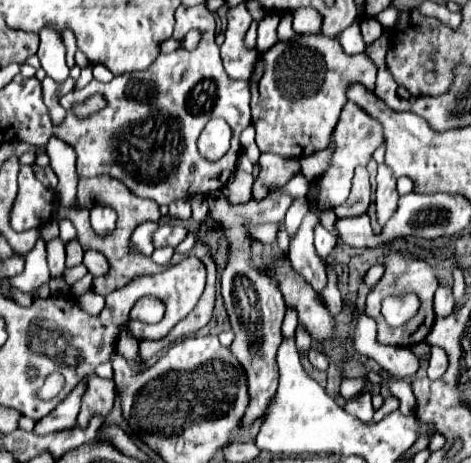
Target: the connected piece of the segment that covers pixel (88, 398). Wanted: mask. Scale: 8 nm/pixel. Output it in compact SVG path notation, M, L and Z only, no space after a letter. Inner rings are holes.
M98 375L88 377L86 393L82 395L82 407L78 413L78 425L86 427L90 417L96 413L108 415L114 405L114 381L112 379L102 379Z

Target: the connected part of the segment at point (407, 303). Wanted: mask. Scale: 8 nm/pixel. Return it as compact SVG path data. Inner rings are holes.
M414 295L386 297L386 301L382 301L382 315L384 315L388 325L400 327L410 317L414 317L414 313L418 311L418 305L420 305L418 297L414 297Z

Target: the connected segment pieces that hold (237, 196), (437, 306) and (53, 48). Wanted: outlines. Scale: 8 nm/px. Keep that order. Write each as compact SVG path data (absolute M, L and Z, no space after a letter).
M242 173L242 175L238 175L232 183L228 181L228 183L226 183L226 189L222 189L222 191L224 191L226 199L228 199L232 205L246 203L246 201L250 201L252 183L254 183L254 175Z
M440 285L438 291L436 291L436 297L434 297L434 311L438 317L446 317L454 311L454 293L452 293L452 287L450 285Z
M50 25L42 27L38 57L40 57L42 69L54 81L64 81L70 73L64 55L66 55L66 47L62 41L62 31L58 31L56 27L50 27Z

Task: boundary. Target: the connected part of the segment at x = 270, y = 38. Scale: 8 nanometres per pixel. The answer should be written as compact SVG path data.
M266 13L264 19L258 23L258 39L256 39L256 49L264 53L270 49L278 39L276 39L276 27L278 27L280 15L278 13Z

